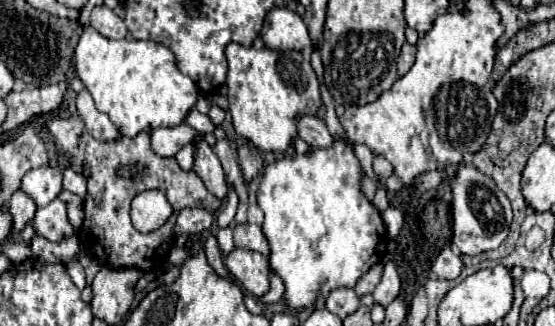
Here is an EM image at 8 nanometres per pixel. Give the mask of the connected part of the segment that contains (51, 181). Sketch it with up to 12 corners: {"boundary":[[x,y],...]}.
{"boundary":[[36,167],[22,189],[44,207],[62,191],[60,167]]}

